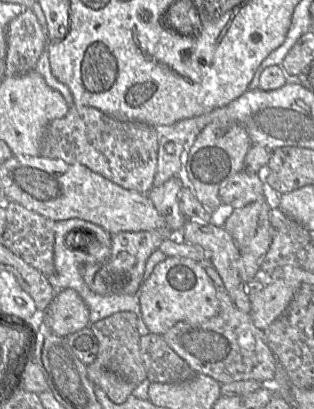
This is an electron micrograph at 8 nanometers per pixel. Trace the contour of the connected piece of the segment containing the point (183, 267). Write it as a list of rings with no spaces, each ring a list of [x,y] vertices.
[[[167,257],[157,264],[142,283],[139,300],[145,325],[161,336],[179,322],[200,324],[219,312],[216,286],[203,265],[189,258]]]

